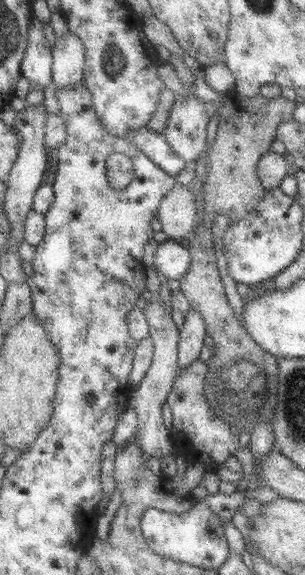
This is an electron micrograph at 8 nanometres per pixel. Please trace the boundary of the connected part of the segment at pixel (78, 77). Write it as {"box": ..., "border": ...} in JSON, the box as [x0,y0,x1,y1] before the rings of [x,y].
{"box":[52,28,86,88],"border":[[[68,28],[57,41],[52,54],[54,84],[57,88],[81,86],[85,80],[86,45],[78,33]]]}

